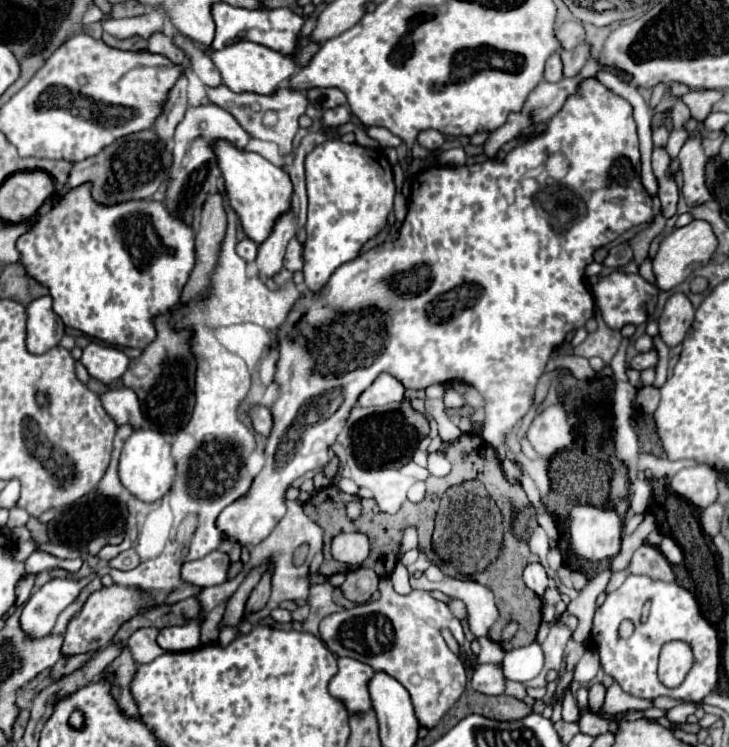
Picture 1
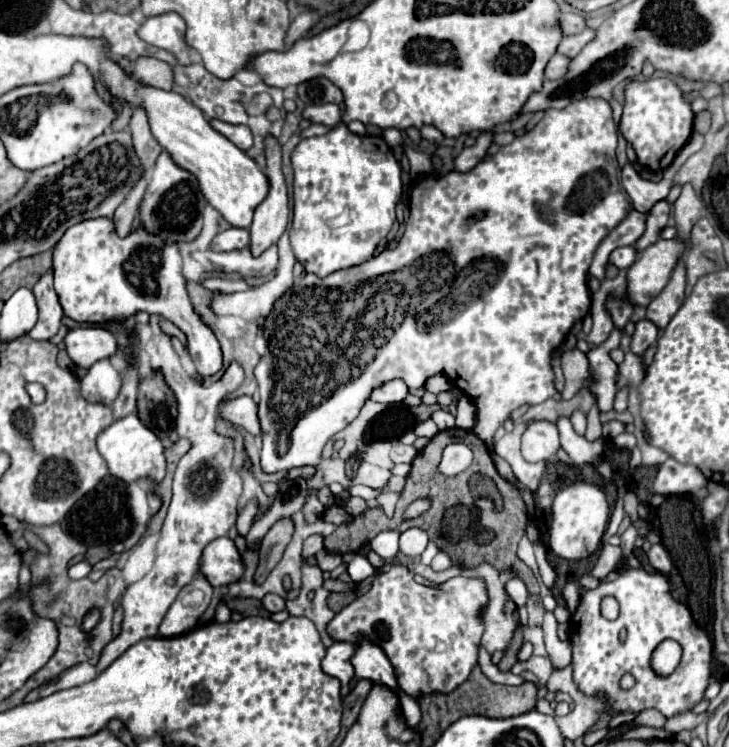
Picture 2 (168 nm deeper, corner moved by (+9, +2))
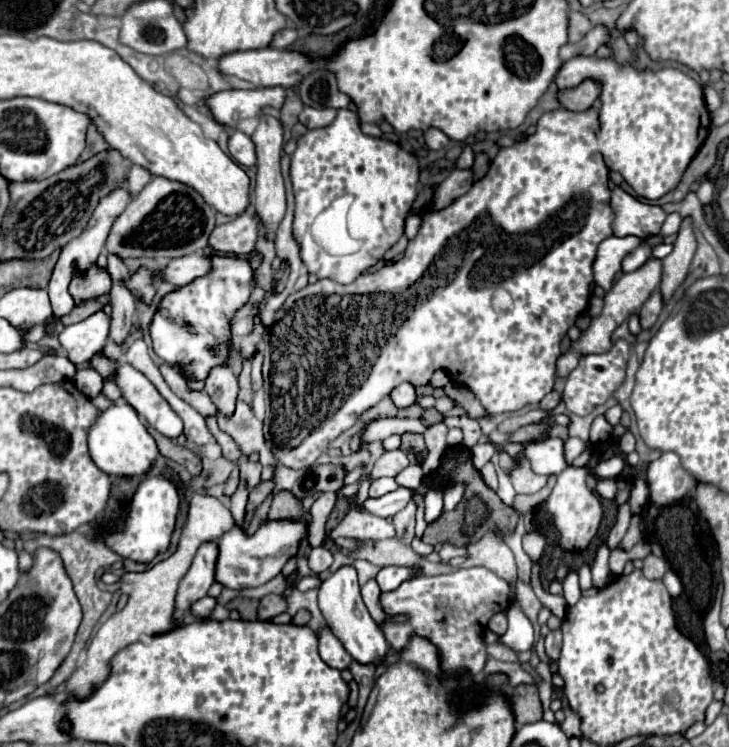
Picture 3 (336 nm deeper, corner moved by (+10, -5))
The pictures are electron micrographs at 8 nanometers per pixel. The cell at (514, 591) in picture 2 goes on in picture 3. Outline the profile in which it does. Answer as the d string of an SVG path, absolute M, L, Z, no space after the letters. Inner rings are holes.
M472 567L472 569L458 569L454 573L448 575L438 575L438 577L412 577L400 583L398 589L394 591L386 591L380 593L380 605L386 613L386 619L380 623L380 629L390 645L390 649L394 653L400 653L414 635L418 637L426 637L436 649L438 649L438 657L440 657L440 679L466 679L466 677L478 677L484 669L486 663L486 645L482 641L482 635L486 631L488 621L492 619L492 615L500 613L506 609L506 605L510 605L510 585L500 579L498 575L494 575L490 569L486 567ZM396 615L408 615L410 619L404 623L394 623L390 621Z

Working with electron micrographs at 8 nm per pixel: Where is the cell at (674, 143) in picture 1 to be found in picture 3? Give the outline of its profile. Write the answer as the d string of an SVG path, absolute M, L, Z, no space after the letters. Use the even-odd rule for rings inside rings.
M622 187L612 189L610 205L616 213L612 229L620 237L638 235L640 239L646 239L660 233L660 227L666 219L666 211L660 205L642 203L640 199L628 195Z

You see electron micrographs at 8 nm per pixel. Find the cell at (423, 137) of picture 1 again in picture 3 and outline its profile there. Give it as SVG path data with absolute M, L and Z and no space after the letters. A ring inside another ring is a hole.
M428 129L424 133L424 141L426 141L426 145L430 149L444 149L450 143L450 139L442 131L438 131L438 129Z

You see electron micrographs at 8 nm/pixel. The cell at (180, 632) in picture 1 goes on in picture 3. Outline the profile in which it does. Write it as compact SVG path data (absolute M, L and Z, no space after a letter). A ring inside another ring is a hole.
M204 543L188 573L180 581L178 595L176 595L176 609L174 609L174 621L182 621L184 615L190 611L190 607L206 597L208 589L214 583L214 569L216 569L216 557L218 557L218 545L216 543Z

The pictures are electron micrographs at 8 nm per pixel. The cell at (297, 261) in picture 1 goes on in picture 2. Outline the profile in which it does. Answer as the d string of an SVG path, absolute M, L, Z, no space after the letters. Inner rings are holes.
M245 246L237 252L213 252L213 250L197 250L197 260L203 270L209 274L241 274L249 276L271 276L277 266L277 246L267 248L261 256L253 256L251 248Z

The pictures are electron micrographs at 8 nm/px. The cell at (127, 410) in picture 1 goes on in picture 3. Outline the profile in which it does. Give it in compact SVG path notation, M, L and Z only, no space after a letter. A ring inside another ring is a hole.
M82 369L82 371L76 371L74 375L74 383L76 387L90 399L94 399L96 395L102 393L102 387L104 387L104 377L94 371L94 369Z

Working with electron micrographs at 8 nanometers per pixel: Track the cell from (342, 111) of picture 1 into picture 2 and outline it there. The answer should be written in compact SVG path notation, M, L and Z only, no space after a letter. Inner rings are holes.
M319 104L319 106L305 106L303 118L315 122L315 124L325 124L325 126L335 126L341 120L341 110L337 104Z

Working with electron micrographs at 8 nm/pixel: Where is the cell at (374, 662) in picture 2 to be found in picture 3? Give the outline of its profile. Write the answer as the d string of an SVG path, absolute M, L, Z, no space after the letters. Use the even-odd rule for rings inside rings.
M340 567L326 581L322 581L322 585L318 587L318 601L320 601L320 611L328 623L328 629L342 641L344 649L352 655L354 661L358 661L360 665L384 663L390 647L388 647L378 623L370 617L370 613L364 607L364 601L360 597L358 577L352 567Z

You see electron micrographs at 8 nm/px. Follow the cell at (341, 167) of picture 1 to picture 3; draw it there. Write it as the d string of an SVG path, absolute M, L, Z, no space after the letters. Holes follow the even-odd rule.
M340 109L328 127L312 129L298 137L298 147L292 153L290 177L296 195L292 233L300 243L302 263L308 273L318 279L330 277L336 283L352 283L360 273L382 259L404 233L404 219L416 199L418 161L392 141L364 135L360 131L356 111Z

